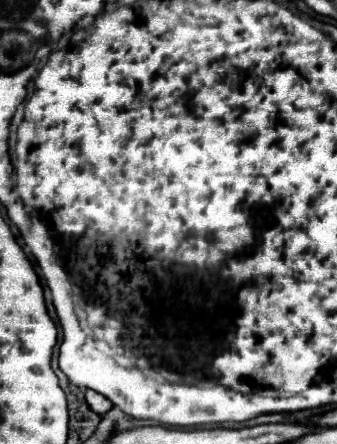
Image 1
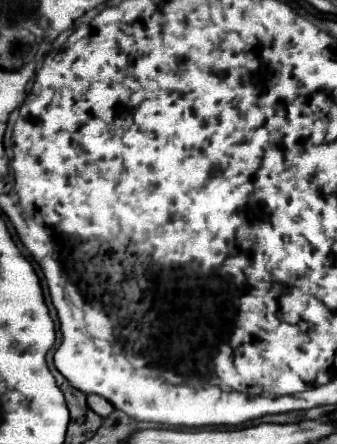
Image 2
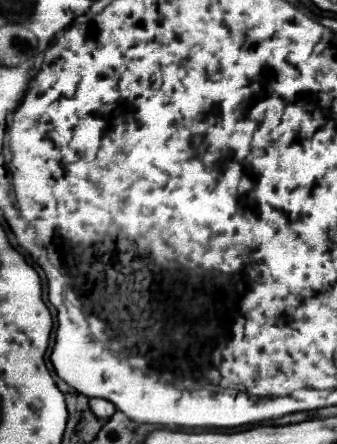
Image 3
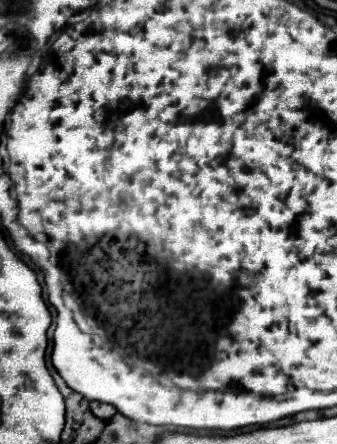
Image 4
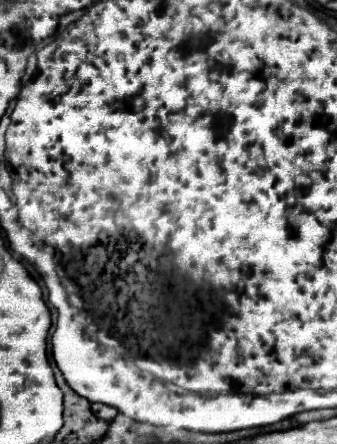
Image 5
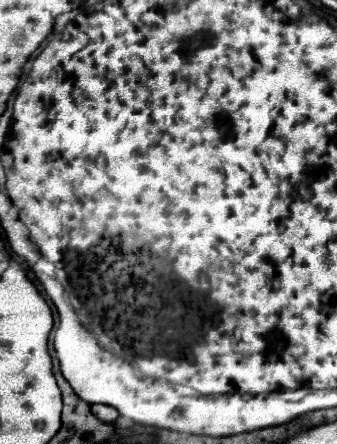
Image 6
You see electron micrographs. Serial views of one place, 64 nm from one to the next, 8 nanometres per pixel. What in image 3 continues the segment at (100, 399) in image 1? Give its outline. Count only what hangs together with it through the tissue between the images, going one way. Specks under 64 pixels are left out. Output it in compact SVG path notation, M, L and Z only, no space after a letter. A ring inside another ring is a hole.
M90 398L90 408L92 408L92 412L94 412L98 418L102 418L102 420L108 420L108 418L116 412L114 404L108 402L108 400L102 400L102 398Z

